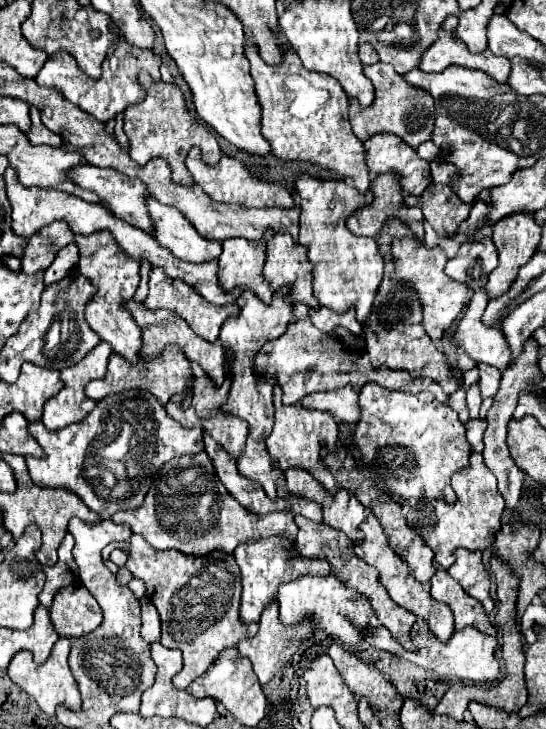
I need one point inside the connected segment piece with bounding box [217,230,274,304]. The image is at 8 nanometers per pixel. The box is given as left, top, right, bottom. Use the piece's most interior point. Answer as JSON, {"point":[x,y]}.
{"point":[240,265]}

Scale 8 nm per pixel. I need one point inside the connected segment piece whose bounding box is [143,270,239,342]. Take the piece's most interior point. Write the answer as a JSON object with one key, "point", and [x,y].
{"point":[205,319]}

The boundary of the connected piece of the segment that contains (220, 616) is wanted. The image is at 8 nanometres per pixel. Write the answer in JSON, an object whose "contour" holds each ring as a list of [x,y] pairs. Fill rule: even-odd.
{"contour":[[[131,536],[129,558],[125,566],[135,578],[141,578],[145,582],[147,590],[155,590],[151,602],[161,616],[161,644],[183,652],[183,670],[177,676],[173,676],[175,688],[187,688],[197,676],[209,670],[209,664],[213,664],[223,650],[235,648],[243,638],[253,638],[257,634],[259,626],[243,626],[239,622],[241,574],[233,556],[225,556],[223,552],[211,552],[205,558],[195,558],[177,550],[155,550],[141,536]]]}

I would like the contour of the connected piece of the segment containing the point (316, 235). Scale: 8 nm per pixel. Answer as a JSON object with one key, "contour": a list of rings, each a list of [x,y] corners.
{"contour":[[[311,176],[297,180],[301,198],[301,232],[299,240],[307,246],[309,262],[313,264],[313,296],[319,306],[327,306],[337,314],[347,310],[357,312],[357,320],[365,326],[373,312],[373,300],[383,280],[385,258],[381,256],[374,238],[355,236],[345,225],[345,220],[371,202],[371,194],[361,196],[347,182],[321,182]]]}

